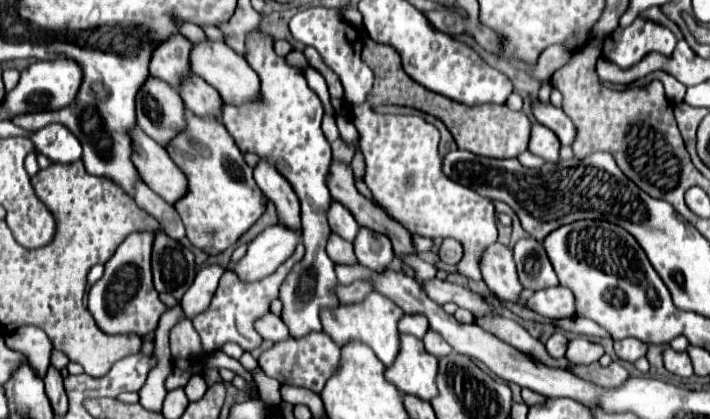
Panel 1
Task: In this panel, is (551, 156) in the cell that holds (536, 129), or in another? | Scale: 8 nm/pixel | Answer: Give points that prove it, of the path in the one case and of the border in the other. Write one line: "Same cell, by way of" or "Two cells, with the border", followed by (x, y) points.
Same cell, by way of (546, 143)

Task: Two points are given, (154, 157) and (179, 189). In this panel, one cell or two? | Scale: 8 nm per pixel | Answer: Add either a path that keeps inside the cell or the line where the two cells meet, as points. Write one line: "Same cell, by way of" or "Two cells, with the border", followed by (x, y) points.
Same cell, by way of (167, 171)

